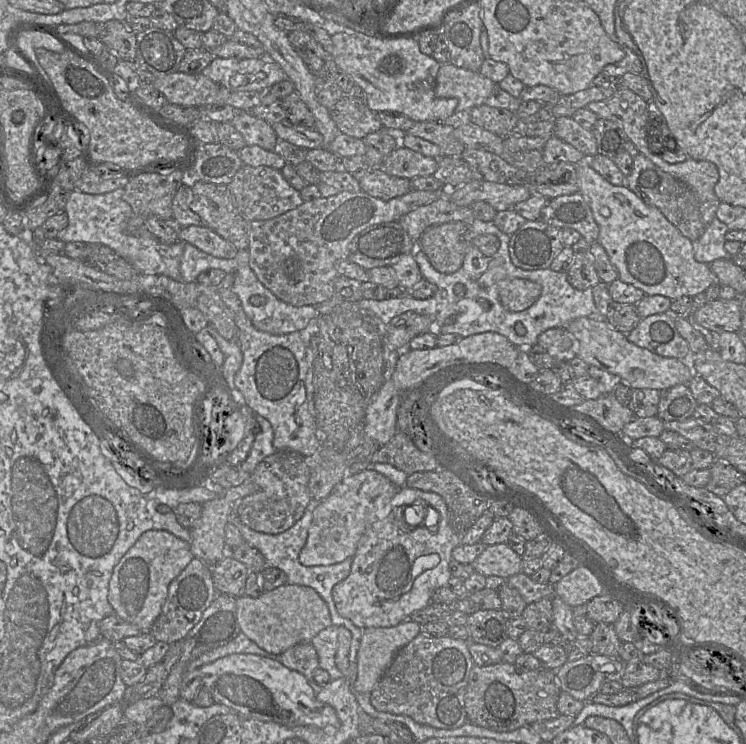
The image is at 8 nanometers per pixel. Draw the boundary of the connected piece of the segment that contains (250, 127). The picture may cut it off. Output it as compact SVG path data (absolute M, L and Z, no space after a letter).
M237 112L230 123L242 135L246 145L256 145L274 151L278 137L266 121L257 118L251 112Z

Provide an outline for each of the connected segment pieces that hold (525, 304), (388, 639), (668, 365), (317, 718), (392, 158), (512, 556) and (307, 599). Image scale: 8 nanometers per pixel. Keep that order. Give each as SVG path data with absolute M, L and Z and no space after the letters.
M511 278L497 283L502 306L510 312L521 312L531 307L540 297L542 288L530 280Z
M410 619L393 627L363 630L357 653L357 678L353 690L371 694L395 656L420 633L420 624Z
M598 316L577 318L569 322L565 329L579 341L577 357L589 366L619 376L631 389L663 391L678 384L687 384L694 376L687 361L663 357L633 344L627 339L626 334L614 329Z
M232 654L199 668L202 673L202 688L207 689L215 703L224 704L239 714L250 715L253 720L275 722L293 728L298 726L339 727L336 711L317 700L310 681L301 673L292 670L278 660L255 654Z
M399 144L379 167L390 176L412 180L433 176L438 164L439 159L424 156Z
M506 543L487 546L471 564L474 572L485 577L510 578L522 570L522 557Z
M288 583L265 591L257 598L237 597L236 612L242 633L274 655L280 655L299 643L311 642L320 631L332 625L326 602L314 589Z

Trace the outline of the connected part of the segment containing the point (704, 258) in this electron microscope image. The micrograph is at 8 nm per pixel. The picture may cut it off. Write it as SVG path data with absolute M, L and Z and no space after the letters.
M717 217L705 227L701 237L694 243L694 258L700 263L710 264L714 260L728 258L725 251L726 232L728 227Z

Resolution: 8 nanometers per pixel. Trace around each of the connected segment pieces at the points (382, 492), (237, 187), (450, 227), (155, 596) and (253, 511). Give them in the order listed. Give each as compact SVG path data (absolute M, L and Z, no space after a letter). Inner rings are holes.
M366 469L343 478L313 510L307 541L299 554L299 561L305 566L317 566L337 564L353 558L367 527L390 512L390 502L398 489L375 470Z
M243 165L228 186L238 211L247 222L278 217L304 202L300 192L287 182L280 170L267 166Z
M448 222L427 228L417 241L416 250L421 250L435 270L451 274L463 264L468 244L465 233L469 224Z
M148 530L114 567L109 581L108 600L121 619L149 631L162 611L170 583L194 558L190 543L165 530Z
M276 450L257 465L250 478L257 485L257 491L237 504L236 515L242 523L257 532L279 534L302 517L310 502L310 467L303 455Z

